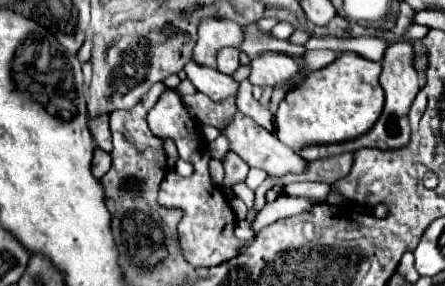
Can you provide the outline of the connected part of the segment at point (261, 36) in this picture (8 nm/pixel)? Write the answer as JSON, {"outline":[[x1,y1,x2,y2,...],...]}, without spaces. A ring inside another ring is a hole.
{"outline":[[248,25,248,27,244,27,244,41,240,45,240,51,244,51,250,59,254,59,254,57,260,57,262,53,268,53,268,51,276,51,276,53,284,53,284,55,290,55,290,57,298,57,306,49,302,45,292,45,288,41,274,39,270,33,258,31,256,25]]}

